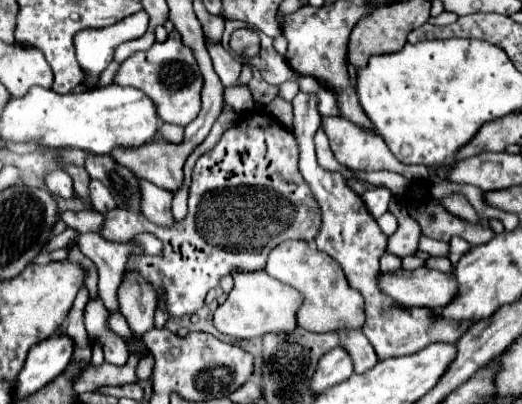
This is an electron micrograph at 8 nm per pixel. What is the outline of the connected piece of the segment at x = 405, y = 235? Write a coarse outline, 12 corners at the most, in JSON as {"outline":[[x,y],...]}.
{"outline":[[392,198],[388,212],[398,230],[388,238],[388,252],[404,258],[418,252],[418,222],[402,200]]}

